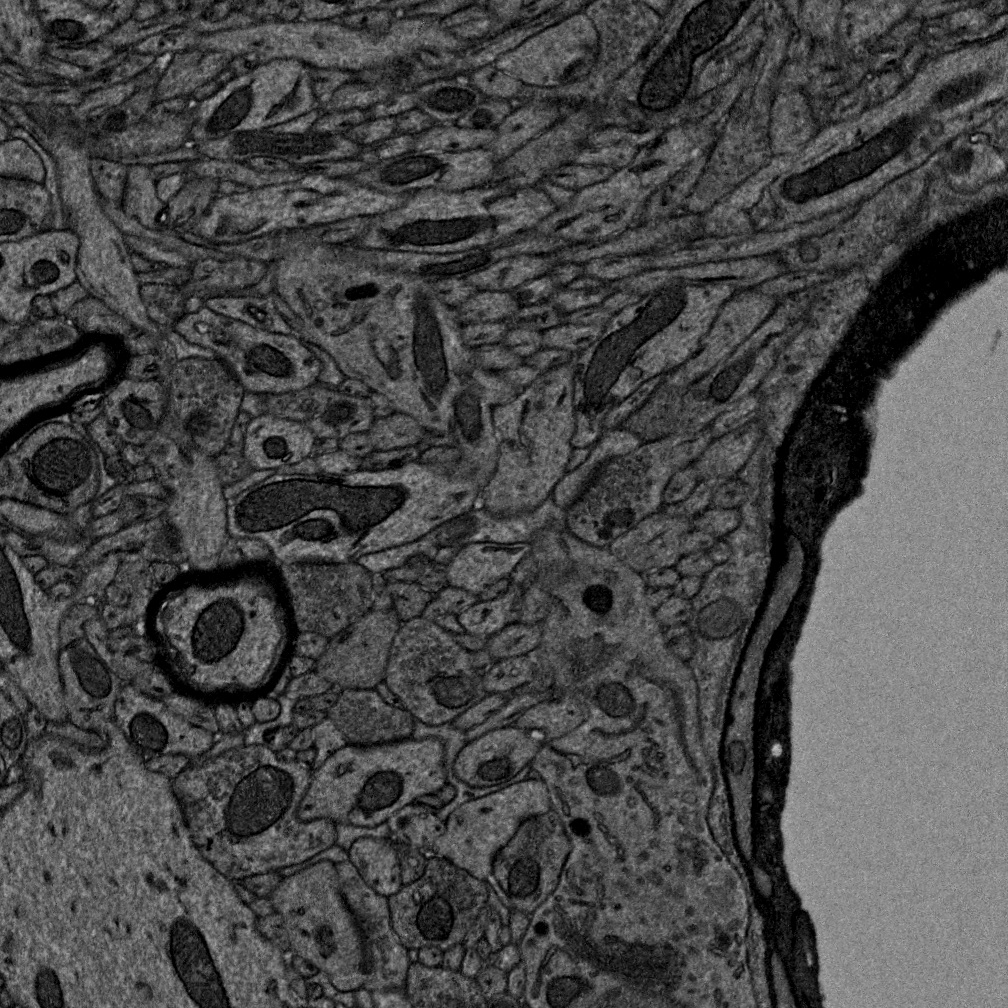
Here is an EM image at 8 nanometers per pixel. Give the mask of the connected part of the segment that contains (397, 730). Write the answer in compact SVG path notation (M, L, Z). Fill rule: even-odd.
M375 689L339 690L336 704L326 711L326 715L353 745L375 745L410 738L415 722L409 711L389 705Z

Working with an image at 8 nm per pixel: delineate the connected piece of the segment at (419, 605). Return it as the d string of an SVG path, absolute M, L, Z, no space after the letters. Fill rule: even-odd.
M387 582L387 590L393 599L393 609L402 623L420 617L435 598L417 582Z

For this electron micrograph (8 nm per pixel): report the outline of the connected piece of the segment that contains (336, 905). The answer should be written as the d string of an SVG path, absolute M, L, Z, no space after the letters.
M322 860L282 878L268 898L275 912L283 918L290 941L290 954L302 957L325 972L339 991L355 991L363 986L367 979L363 937L341 894L333 862Z

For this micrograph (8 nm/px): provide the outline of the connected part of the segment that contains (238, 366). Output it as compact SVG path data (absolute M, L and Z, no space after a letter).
M205 305L194 313L185 313L172 328L191 344L213 350L223 361L246 392L258 394L283 394L304 389L318 382L321 362L303 344L298 335L284 335L256 329L242 321L215 313Z

